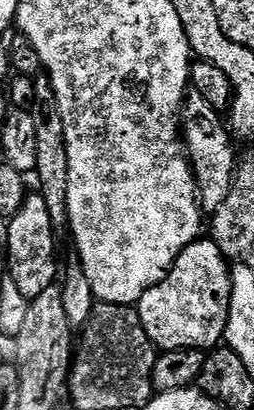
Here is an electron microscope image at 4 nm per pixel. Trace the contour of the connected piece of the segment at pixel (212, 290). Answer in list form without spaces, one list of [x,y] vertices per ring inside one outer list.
[[[198,239],[175,259],[171,272],[137,300],[135,308],[158,350],[209,351],[222,344],[229,322],[230,288],[231,269],[220,247],[212,239]]]

